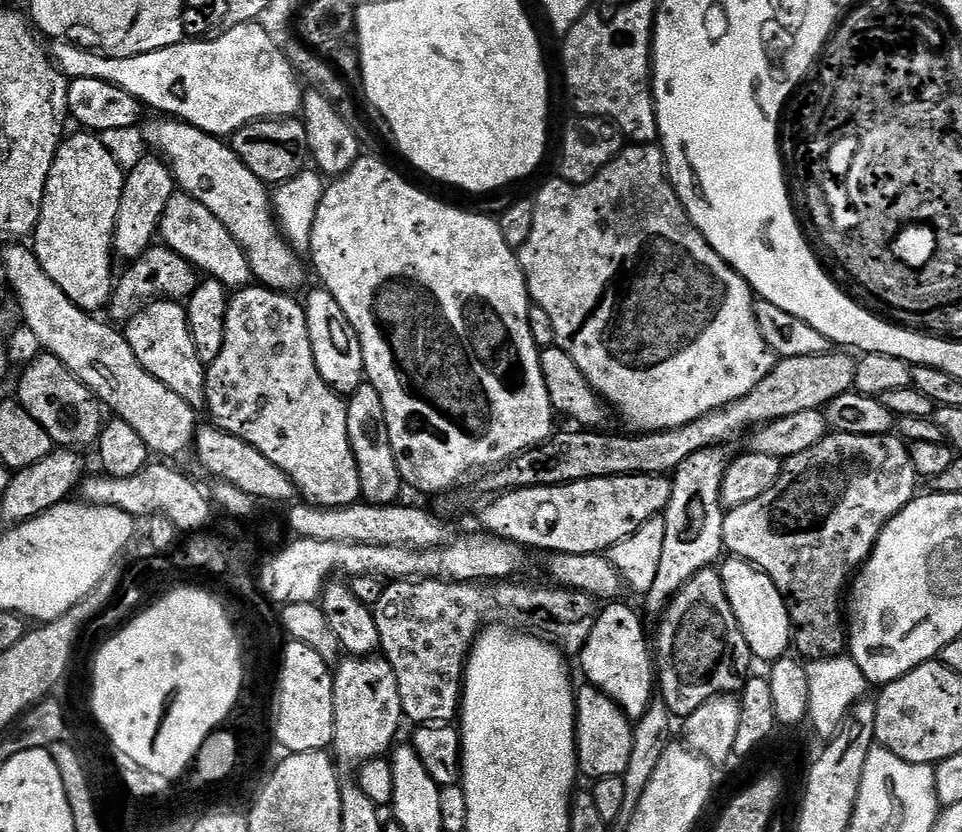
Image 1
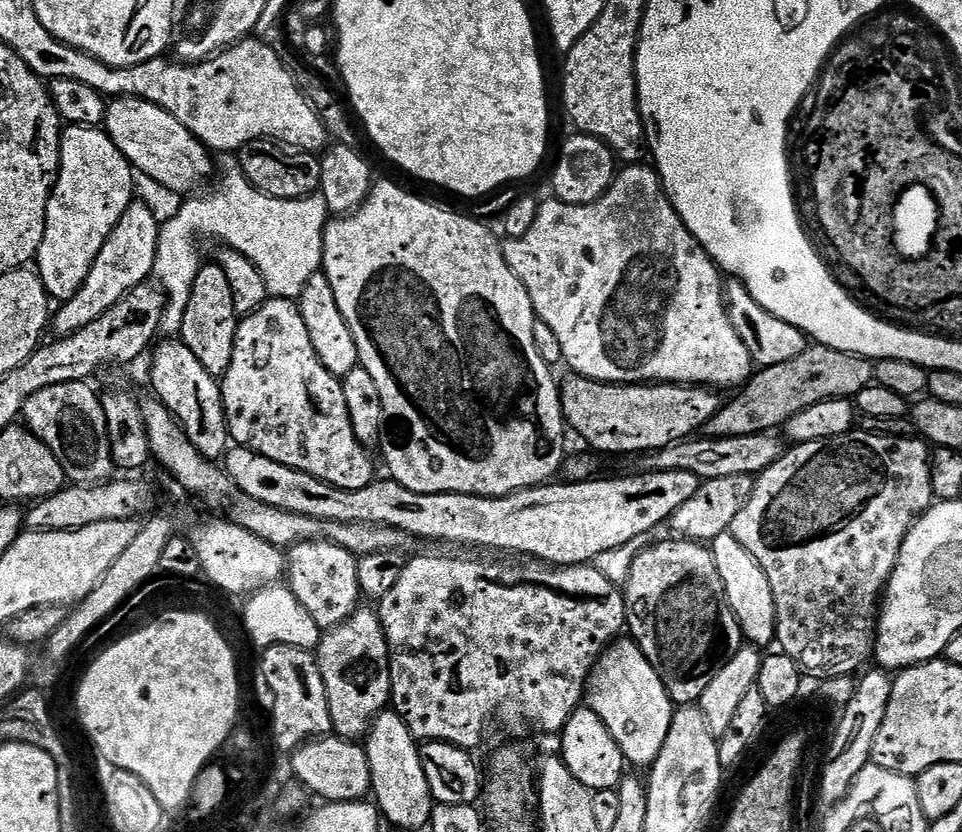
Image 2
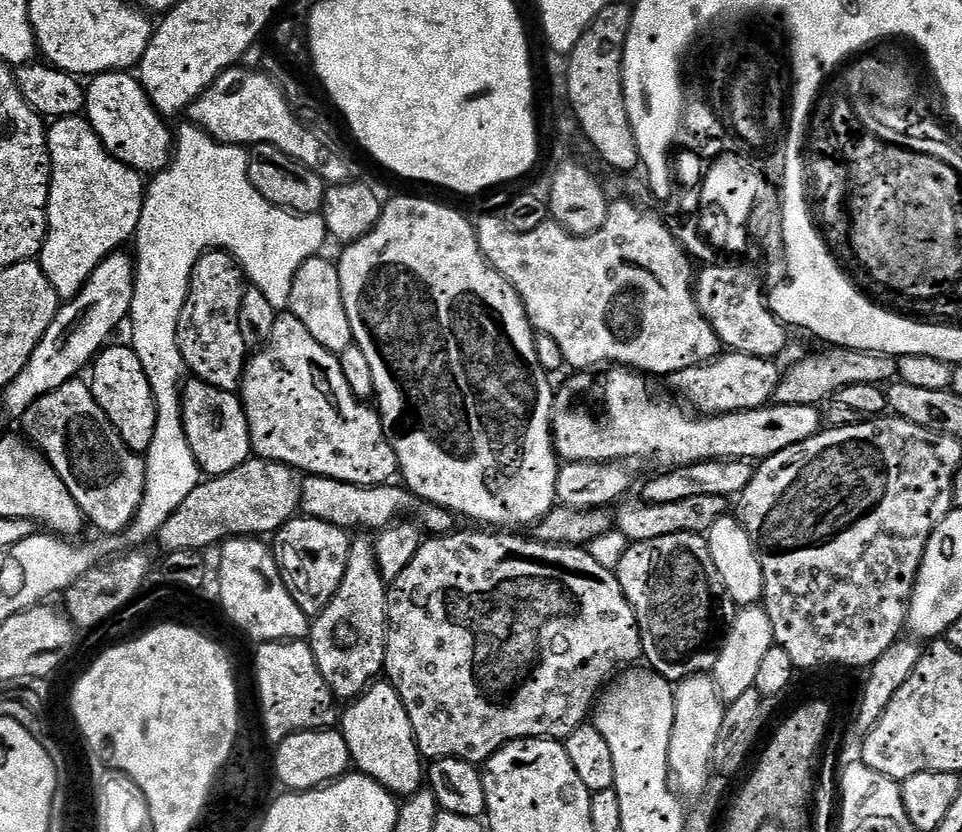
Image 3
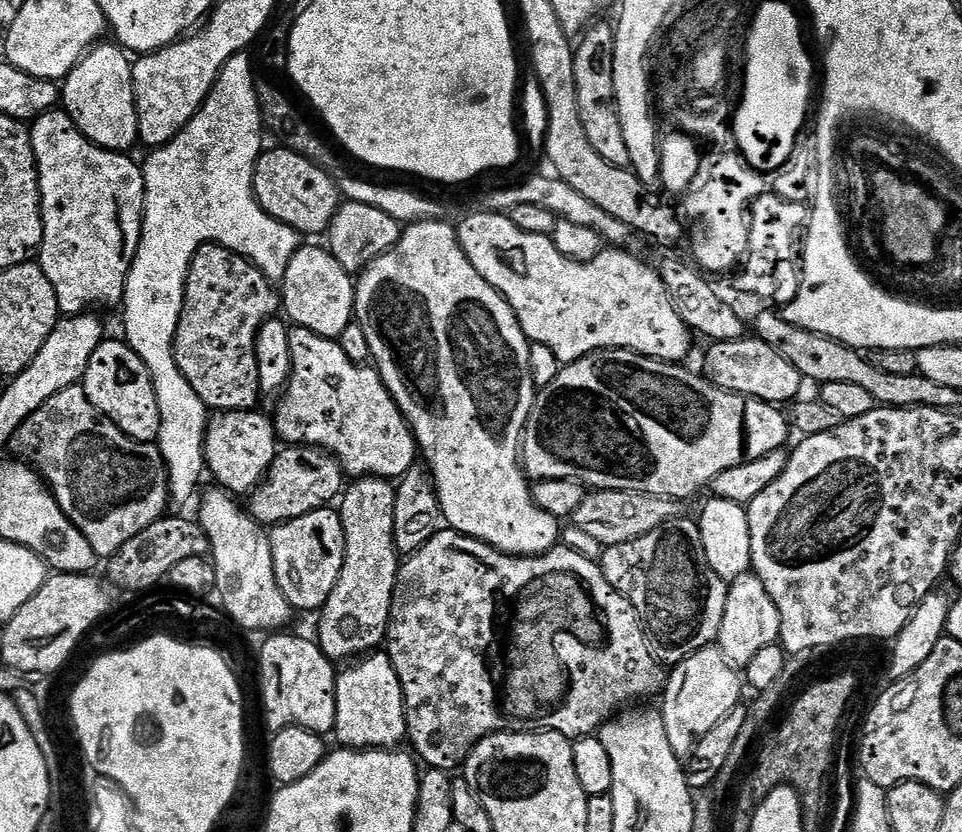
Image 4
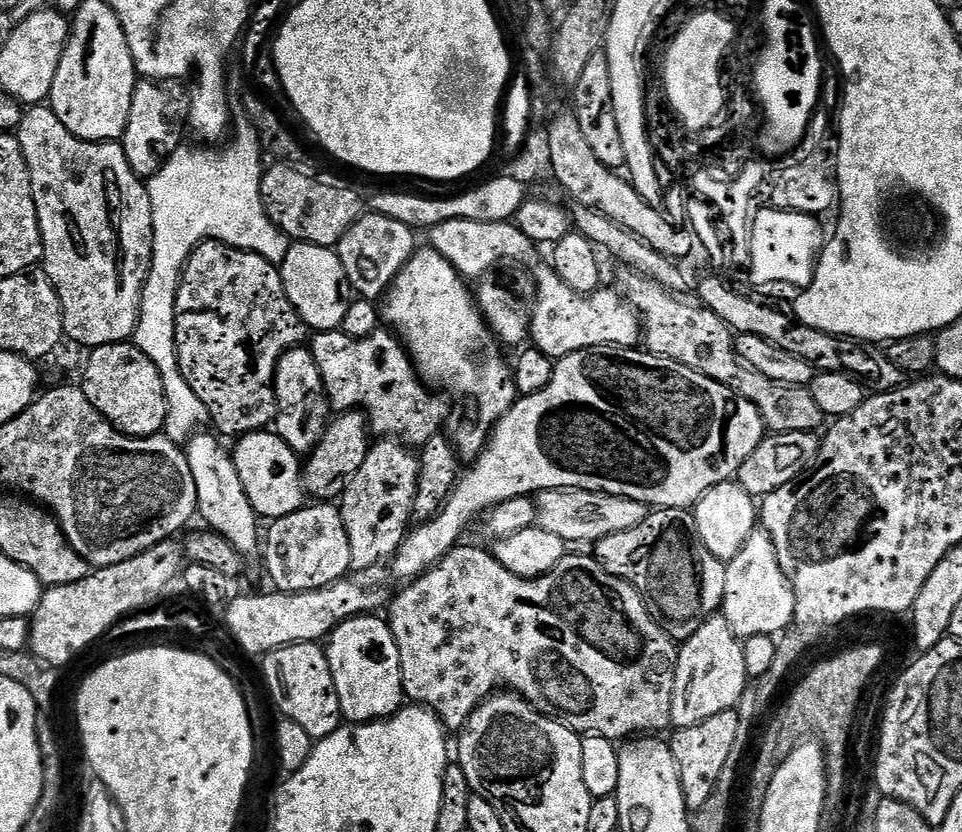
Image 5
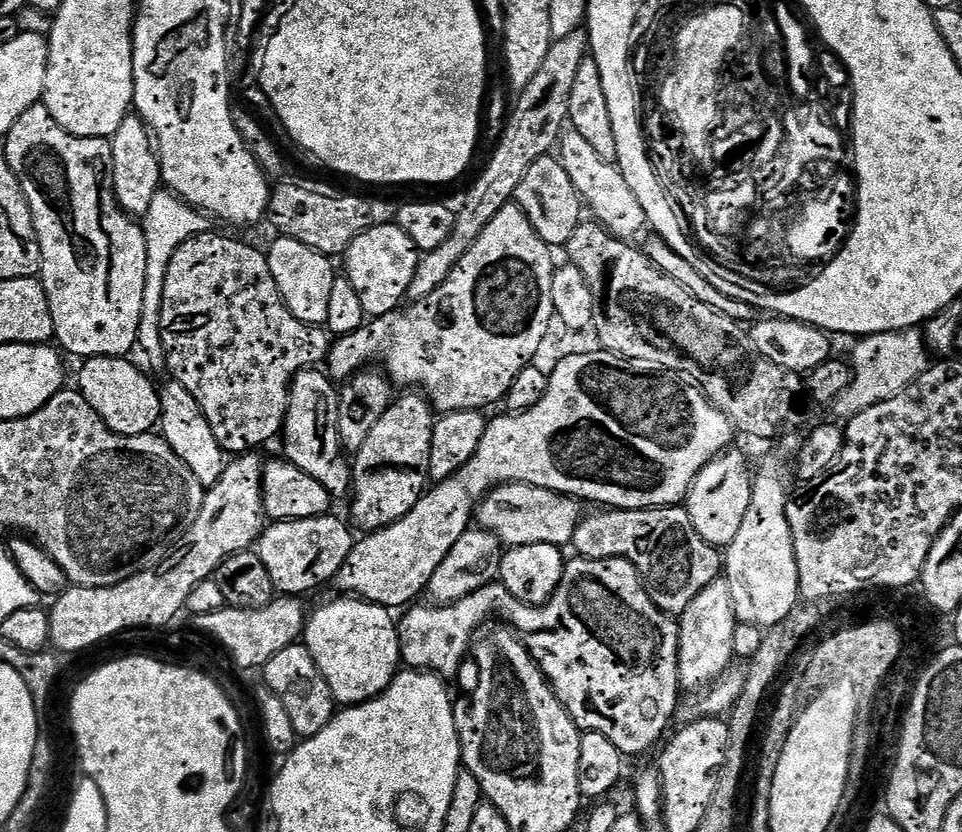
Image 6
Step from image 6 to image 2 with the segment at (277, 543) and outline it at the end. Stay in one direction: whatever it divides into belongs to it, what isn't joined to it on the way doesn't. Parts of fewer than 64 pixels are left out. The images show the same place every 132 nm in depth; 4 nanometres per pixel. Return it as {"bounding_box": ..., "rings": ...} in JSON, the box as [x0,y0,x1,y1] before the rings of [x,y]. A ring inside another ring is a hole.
{"bounding_box":[286,540,362,630],"rings":[[[307,540],[298,542],[286,552],[286,584],[292,589],[294,598],[306,606],[310,618],[327,630],[346,622],[350,614],[361,607],[362,597],[358,586],[357,557],[342,546],[329,540]]]}

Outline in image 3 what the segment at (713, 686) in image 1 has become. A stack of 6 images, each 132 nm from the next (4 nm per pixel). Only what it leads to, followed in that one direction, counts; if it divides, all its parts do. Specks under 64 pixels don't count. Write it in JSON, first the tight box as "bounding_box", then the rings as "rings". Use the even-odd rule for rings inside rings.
{"bounding_box":[615,532,738,682],"rings":[[[683,532],[666,534],[666,538],[650,538],[650,542],[629,543],[615,574],[636,615],[640,651],[643,659],[648,659],[647,667],[670,682],[711,673],[720,657],[726,626],[736,619],[738,605],[728,597],[722,574],[718,574],[718,566],[714,566],[714,558],[710,558],[707,535]]]}

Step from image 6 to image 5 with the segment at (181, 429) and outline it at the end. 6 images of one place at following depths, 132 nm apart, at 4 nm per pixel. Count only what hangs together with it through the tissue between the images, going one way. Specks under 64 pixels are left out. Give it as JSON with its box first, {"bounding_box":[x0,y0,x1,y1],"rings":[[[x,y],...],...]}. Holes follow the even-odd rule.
{"bounding_box":[187,430,262,558],"rings":[[[201,430],[187,441],[188,465],[196,487],[196,510],[199,519],[204,519],[209,529],[226,538],[230,546],[241,557],[247,558],[252,551],[262,544],[262,528],[259,528],[256,511],[250,506],[250,498],[246,498],[246,490],[242,490],[242,478],[238,478],[238,470],[234,466],[229,449],[223,448],[211,431]]]}

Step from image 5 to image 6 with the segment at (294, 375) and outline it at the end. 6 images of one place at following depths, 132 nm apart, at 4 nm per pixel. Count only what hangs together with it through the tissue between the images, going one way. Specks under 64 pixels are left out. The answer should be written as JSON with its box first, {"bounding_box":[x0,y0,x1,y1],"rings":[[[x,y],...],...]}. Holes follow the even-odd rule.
{"bounding_box":[282,370,352,497],"rings":[[[301,370],[291,377],[287,389],[288,412],[284,416],[282,441],[288,463],[298,466],[314,482],[318,482],[328,491],[329,496],[347,497],[352,487],[352,465],[346,459],[340,460],[342,432],[337,427],[337,409],[328,405],[328,380],[316,370]]]}

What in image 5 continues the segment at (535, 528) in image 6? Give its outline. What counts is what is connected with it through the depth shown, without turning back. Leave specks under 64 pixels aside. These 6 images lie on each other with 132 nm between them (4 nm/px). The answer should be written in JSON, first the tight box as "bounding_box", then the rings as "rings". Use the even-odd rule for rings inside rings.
{"bounding_box":[535,488,649,542],"rings":[[[553,488],[535,497],[536,524],[550,534],[558,534],[565,542],[589,540],[595,542],[610,534],[622,534],[622,530],[634,530],[648,517],[649,507],[634,498],[622,498],[605,492],[591,492],[577,488]]]}

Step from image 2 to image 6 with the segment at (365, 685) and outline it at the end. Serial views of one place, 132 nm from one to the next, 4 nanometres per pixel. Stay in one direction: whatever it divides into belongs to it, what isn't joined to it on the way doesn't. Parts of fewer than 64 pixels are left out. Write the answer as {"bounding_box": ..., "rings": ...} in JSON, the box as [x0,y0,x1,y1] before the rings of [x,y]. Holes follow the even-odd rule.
{"bounding_box":[351,394,434,529],"rings":[[[420,394],[397,395],[377,425],[355,449],[352,465],[351,523],[357,529],[385,528],[393,520],[401,520],[419,502],[429,483],[424,468],[434,463],[432,425],[434,409]]]}

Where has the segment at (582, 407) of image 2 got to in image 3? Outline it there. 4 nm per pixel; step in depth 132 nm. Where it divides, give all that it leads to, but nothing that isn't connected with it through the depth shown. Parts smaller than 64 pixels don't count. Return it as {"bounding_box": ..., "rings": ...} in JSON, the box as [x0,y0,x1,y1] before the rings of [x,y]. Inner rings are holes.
{"bounding_box":[670,350,782,417],"rings":[[[728,350],[717,356],[715,360],[709,360],[707,364],[695,364],[681,372],[672,373],[670,383],[672,383],[673,390],[671,391],[681,392],[697,408],[695,411],[705,417],[725,416],[731,412],[749,412],[755,408],[765,407],[775,397],[776,387],[782,375],[782,368],[779,368],[776,363],[775,359],[767,360],[754,354],[742,354]]]}

